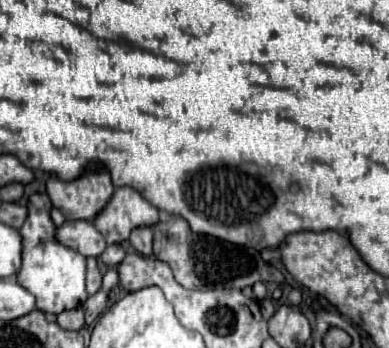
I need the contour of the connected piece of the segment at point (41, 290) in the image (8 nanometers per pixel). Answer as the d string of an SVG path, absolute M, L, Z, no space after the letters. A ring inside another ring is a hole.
M35 192L27 198L27 218L25 224L19 228L19 234L25 242L23 250L21 250L21 270L17 272L17 284L21 284L25 290L29 290L35 298L37 298L37 308L45 314L61 314L63 310L71 310L81 306L87 300L87 290L85 290L85 256L77 254L75 250L69 250L67 246L61 246L61 242L57 242L55 232L57 226L51 220L51 202L47 194Z

